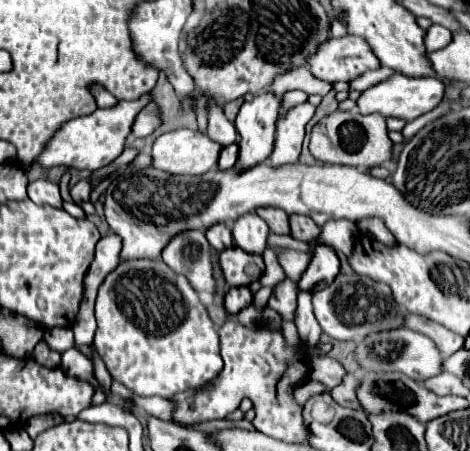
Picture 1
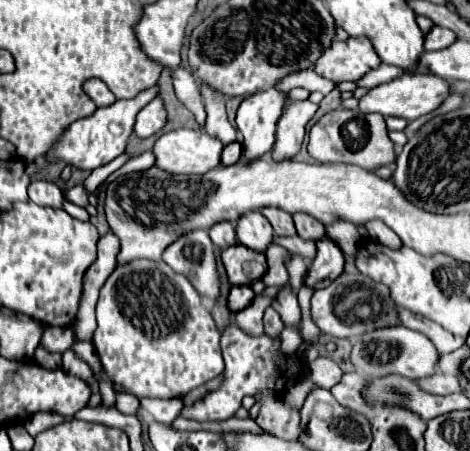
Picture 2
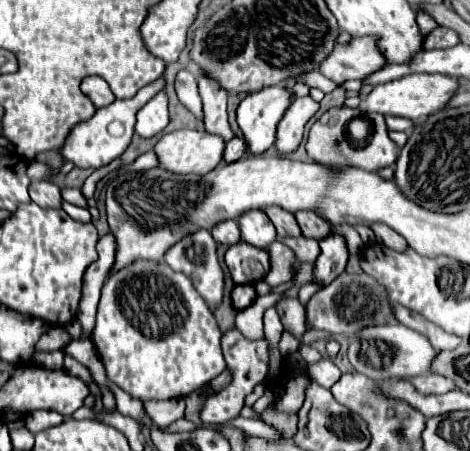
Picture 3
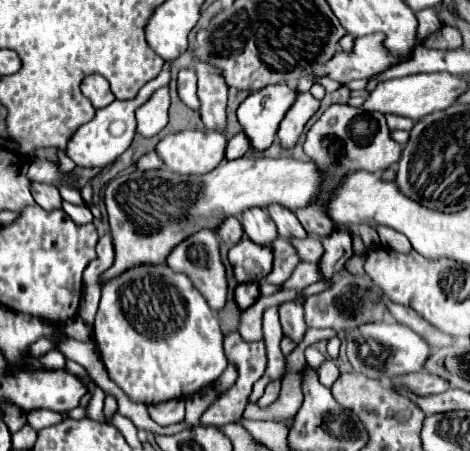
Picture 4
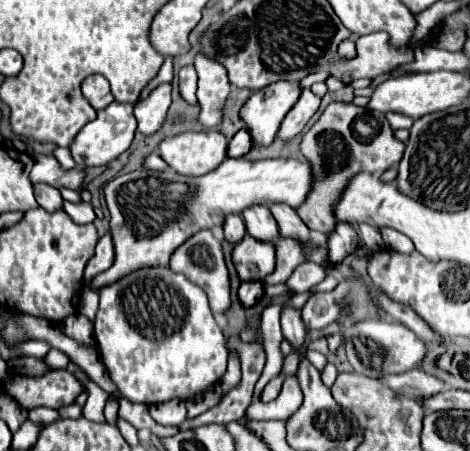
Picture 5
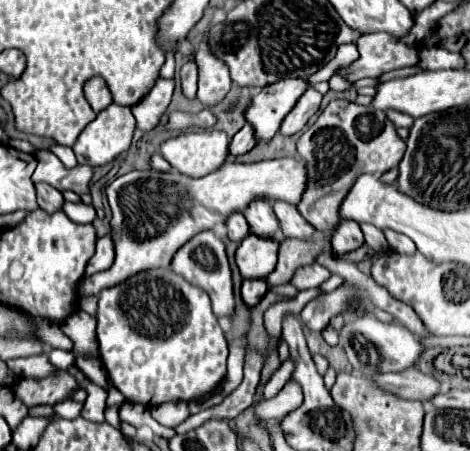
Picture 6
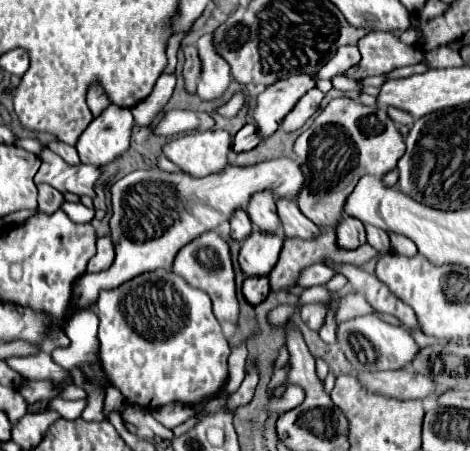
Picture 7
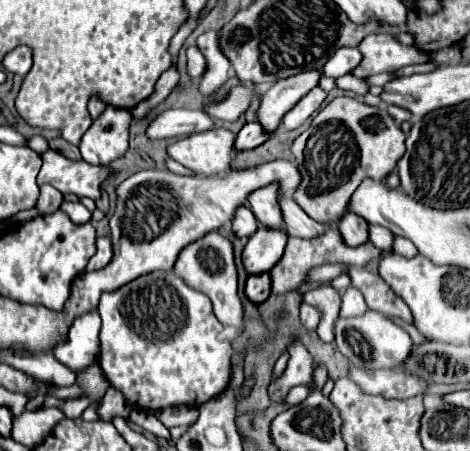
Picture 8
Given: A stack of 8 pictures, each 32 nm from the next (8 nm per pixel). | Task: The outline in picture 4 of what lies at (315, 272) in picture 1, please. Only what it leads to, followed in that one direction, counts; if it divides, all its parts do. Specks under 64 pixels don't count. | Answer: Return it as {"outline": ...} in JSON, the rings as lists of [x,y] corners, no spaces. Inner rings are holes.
{"outline":[[[338,226],[330,236],[324,238],[324,250],[320,270],[324,278],[332,278],[332,274],[340,272],[344,262],[352,256],[352,232],[344,226]]]}

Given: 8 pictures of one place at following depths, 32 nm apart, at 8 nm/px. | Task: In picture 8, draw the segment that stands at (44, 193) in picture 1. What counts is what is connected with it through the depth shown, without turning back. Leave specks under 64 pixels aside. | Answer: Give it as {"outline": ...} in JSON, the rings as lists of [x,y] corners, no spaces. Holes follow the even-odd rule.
{"outline":[[[42,184],[40,186],[40,196],[36,200],[36,210],[40,214],[52,214],[60,208],[62,200],[64,200],[64,196],[56,188],[52,188],[48,184]]]}

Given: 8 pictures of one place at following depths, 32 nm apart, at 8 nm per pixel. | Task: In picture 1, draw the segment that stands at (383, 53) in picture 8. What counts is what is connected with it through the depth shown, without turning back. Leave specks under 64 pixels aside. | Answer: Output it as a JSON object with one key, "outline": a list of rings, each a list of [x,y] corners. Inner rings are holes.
{"outline":[[[344,36],[332,38],[328,44],[320,46],[320,54],[308,60],[308,68],[316,78],[338,82],[354,80],[366,70],[376,70],[380,62],[376,60],[372,48],[364,38]]]}

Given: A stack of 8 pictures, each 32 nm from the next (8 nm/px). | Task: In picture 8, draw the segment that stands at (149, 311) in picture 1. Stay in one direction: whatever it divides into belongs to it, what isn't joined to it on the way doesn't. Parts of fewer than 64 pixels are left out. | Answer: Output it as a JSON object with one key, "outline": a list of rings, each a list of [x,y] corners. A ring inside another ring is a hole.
{"outline":[[[150,272],[132,280],[116,292],[102,294],[98,312],[102,318],[98,364],[110,386],[120,390],[134,408],[160,412],[168,406],[200,406],[212,396],[222,394],[230,382],[230,358],[234,354],[224,328],[212,312],[208,296],[188,288],[174,272]]]}

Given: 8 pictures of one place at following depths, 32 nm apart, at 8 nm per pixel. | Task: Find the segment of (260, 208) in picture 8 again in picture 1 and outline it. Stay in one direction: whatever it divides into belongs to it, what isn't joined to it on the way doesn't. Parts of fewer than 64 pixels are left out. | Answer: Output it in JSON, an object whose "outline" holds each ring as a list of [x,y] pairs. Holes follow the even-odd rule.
{"outline":[[[256,212],[240,216],[232,226],[234,246],[244,248],[248,252],[260,252],[262,254],[268,246],[266,244],[268,234],[270,234],[268,224]]]}

